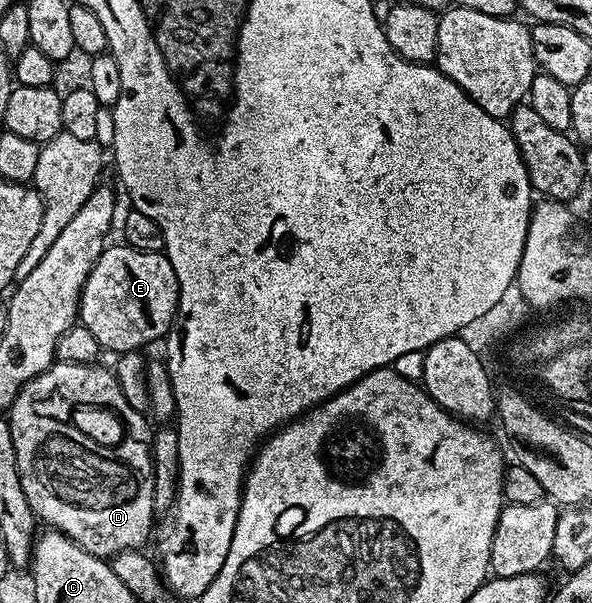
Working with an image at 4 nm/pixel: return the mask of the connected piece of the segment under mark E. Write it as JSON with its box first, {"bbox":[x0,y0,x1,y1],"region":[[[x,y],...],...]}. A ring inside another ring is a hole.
{"bbox":[79,242,177,354],"region":[[[124,242],[110,243],[104,254],[89,271],[87,282],[81,291],[79,323],[95,334],[106,353],[120,354],[144,349],[144,344],[153,344],[157,339],[168,337],[177,318],[177,279],[171,262],[164,252],[144,252],[130,248]]]}

